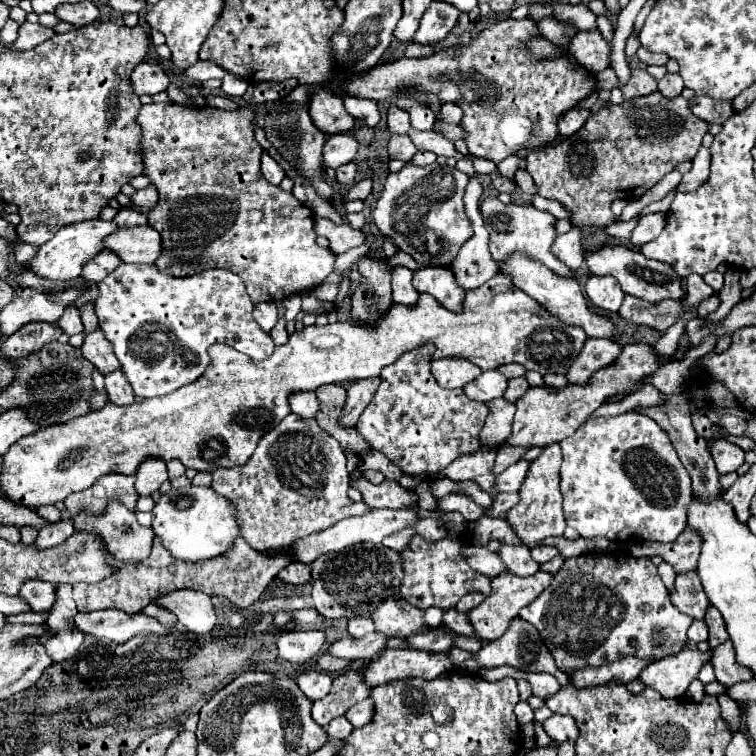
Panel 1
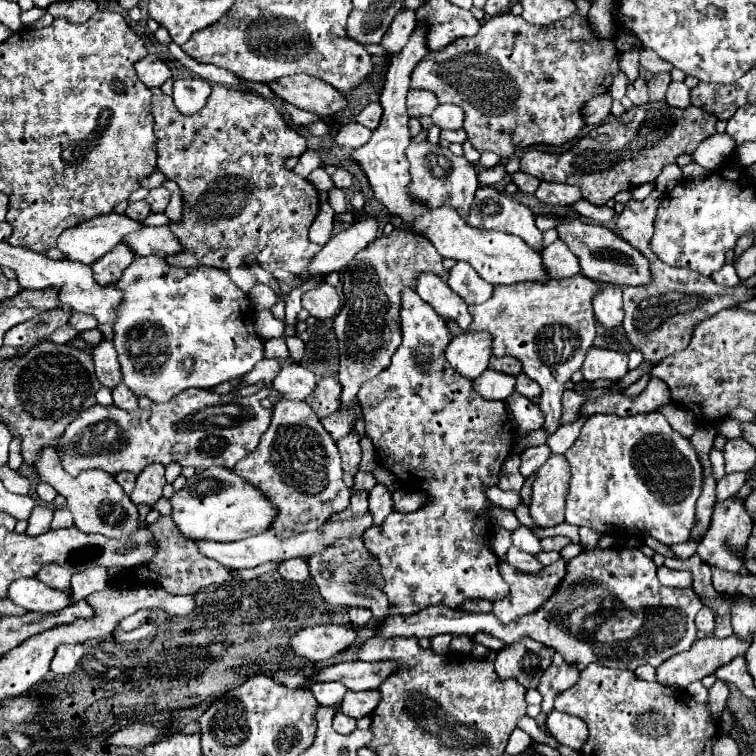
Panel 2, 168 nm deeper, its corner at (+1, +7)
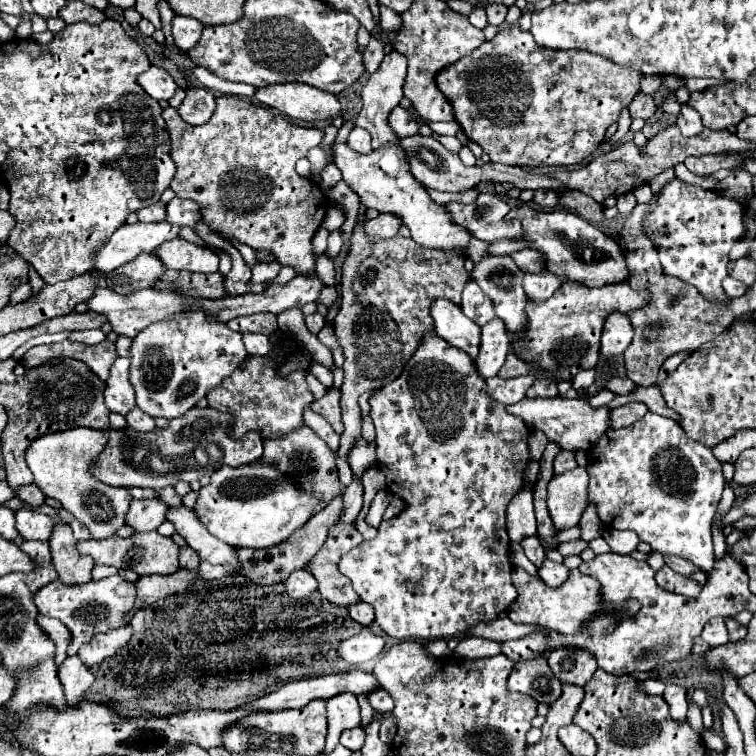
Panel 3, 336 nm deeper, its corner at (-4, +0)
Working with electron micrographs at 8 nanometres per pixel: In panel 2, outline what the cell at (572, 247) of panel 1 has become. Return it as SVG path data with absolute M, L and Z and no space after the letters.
M558 239L552 245L548 245L542 253L544 265L550 271L550 277L554 279L562 279L562 277L572 277L576 273L580 273L580 265L576 255Z

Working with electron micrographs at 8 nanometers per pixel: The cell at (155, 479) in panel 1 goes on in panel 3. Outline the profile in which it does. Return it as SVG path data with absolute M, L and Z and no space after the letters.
M145 498L131 500L131 508L127 512L127 524L135 528L135 532L157 530L157 526L167 518L169 504L161 498Z

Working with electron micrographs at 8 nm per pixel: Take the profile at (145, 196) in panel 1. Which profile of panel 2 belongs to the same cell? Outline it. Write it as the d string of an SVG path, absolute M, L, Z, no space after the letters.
M160 187L160 189L152 189L152 191L148 193L146 201L150 203L150 207L152 207L154 213L164 213L166 205L170 203L170 197L172 197L172 193L170 193L166 187Z

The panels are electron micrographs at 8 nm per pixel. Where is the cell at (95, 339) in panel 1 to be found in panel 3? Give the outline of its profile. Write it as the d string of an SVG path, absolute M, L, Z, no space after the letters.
M117 358L111 366L107 388L105 388L105 404L109 410L127 414L135 406L133 386L129 382L129 358Z

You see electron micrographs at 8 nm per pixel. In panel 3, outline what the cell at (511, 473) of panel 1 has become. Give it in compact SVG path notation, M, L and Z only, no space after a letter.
M561 450L557 456L555 456L555 462L553 462L553 470L555 474L563 474L571 468L575 468L577 462L575 462L575 454L569 452L569 450Z

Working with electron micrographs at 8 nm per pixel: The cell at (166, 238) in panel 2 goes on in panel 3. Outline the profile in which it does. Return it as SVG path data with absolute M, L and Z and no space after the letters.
M173 238L169 242L163 242L157 250L155 256L163 262L165 268L175 268L175 270L189 270L189 272L217 272L219 268L219 258L193 242L187 242L183 238Z

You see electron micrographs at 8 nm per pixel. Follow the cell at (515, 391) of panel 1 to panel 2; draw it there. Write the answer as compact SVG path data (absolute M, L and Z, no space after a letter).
M520 373L516 377L516 391L528 399L536 399L540 395L540 385L532 383L532 379L528 379L524 373Z

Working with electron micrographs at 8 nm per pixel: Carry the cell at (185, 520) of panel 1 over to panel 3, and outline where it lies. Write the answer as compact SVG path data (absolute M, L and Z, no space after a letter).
M255 462L255 466L239 468L221 466L221 470L211 476L211 482L201 486L193 510L201 524L221 542L235 548L269 548L289 538L307 518L321 510L321 498L297 490L295 482L285 474L277 474L273 466Z

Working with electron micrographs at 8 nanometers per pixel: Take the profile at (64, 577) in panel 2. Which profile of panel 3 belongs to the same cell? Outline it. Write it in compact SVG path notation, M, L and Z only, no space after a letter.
M59 522L53 528L53 534L49 538L51 546L51 564L59 574L59 580L67 586L85 584L91 580L91 568L93 562L89 558L81 558L75 550L75 538L67 524Z

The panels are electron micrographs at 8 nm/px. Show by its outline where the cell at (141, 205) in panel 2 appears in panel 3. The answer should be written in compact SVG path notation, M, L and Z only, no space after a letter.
M157 202L147 208L141 208L141 212L137 212L137 216L139 216L139 222L161 222L161 220L165 220L165 204Z

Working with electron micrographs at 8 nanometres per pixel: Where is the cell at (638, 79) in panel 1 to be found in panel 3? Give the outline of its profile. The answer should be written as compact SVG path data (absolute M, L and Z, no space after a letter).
M639 92L639 94L633 98L633 102L629 104L629 112L631 112L633 118L649 120L655 110L657 110L655 100L653 100L649 94L645 94L645 92Z

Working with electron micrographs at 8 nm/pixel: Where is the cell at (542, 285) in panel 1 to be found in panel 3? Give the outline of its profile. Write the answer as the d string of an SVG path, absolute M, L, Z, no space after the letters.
M387 142L369 154L357 154L347 144L335 144L335 166L341 170L343 180L359 194L365 208L373 208L379 214L393 214L409 228L411 238L423 248L435 248L443 254L457 254L469 258L469 244L473 236L463 226L451 220L449 210L443 204L431 200L421 182L411 174L407 150L399 142Z

